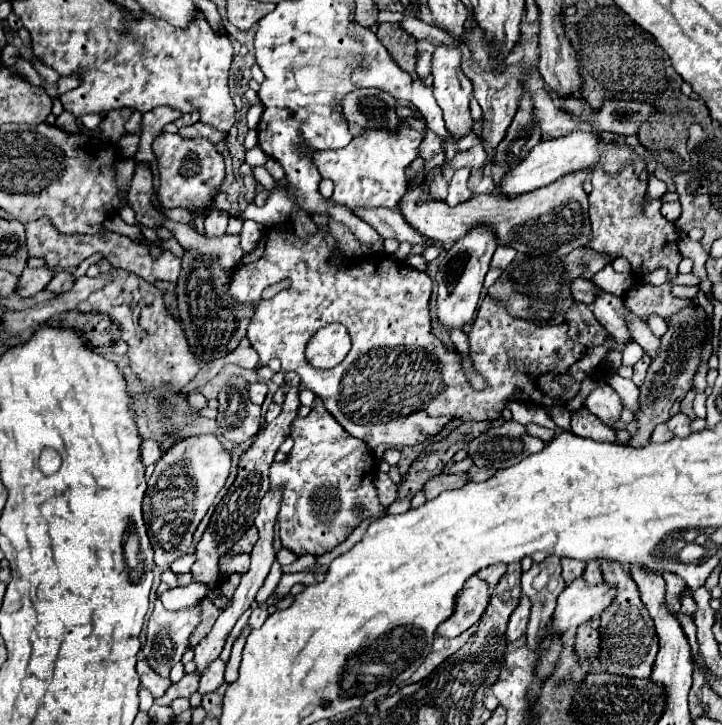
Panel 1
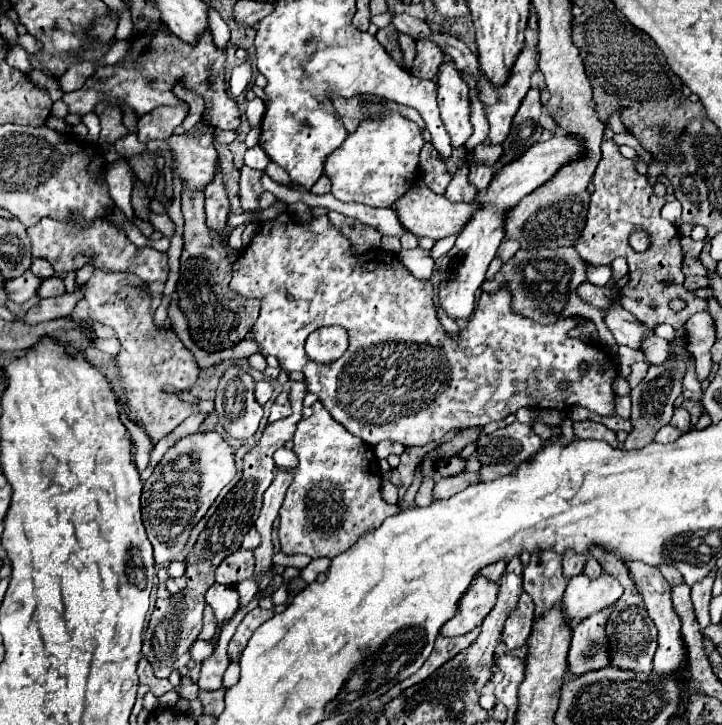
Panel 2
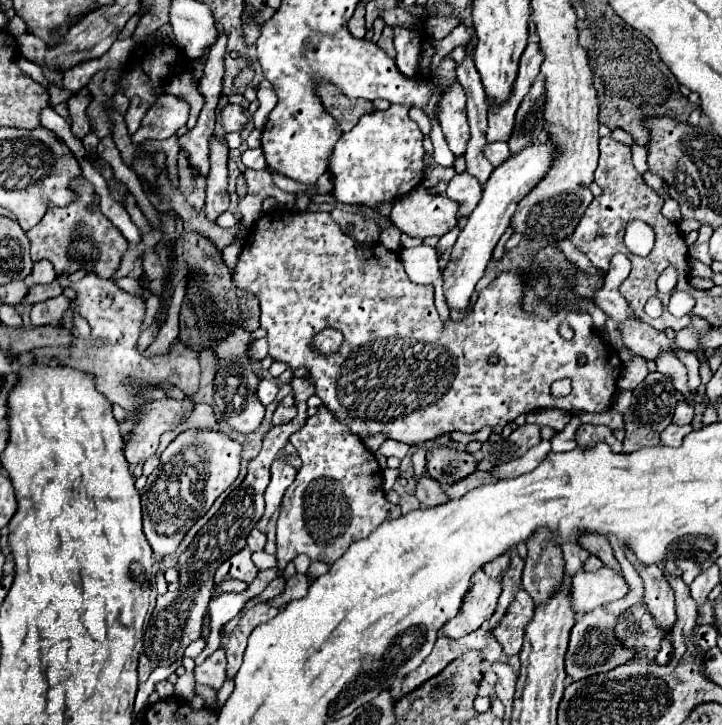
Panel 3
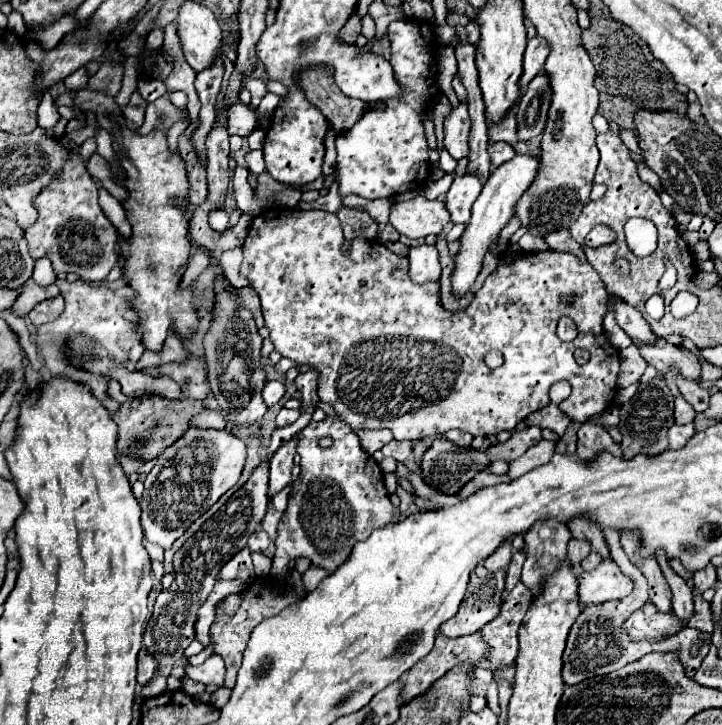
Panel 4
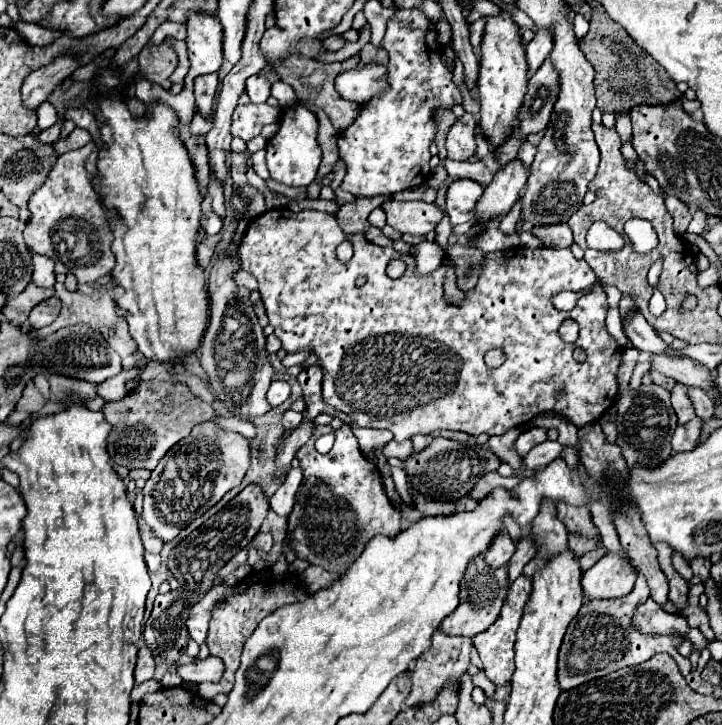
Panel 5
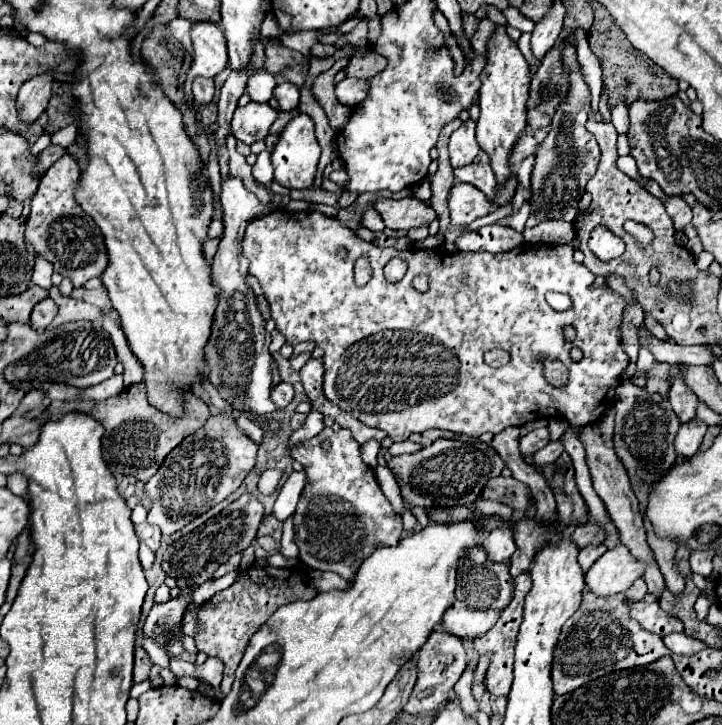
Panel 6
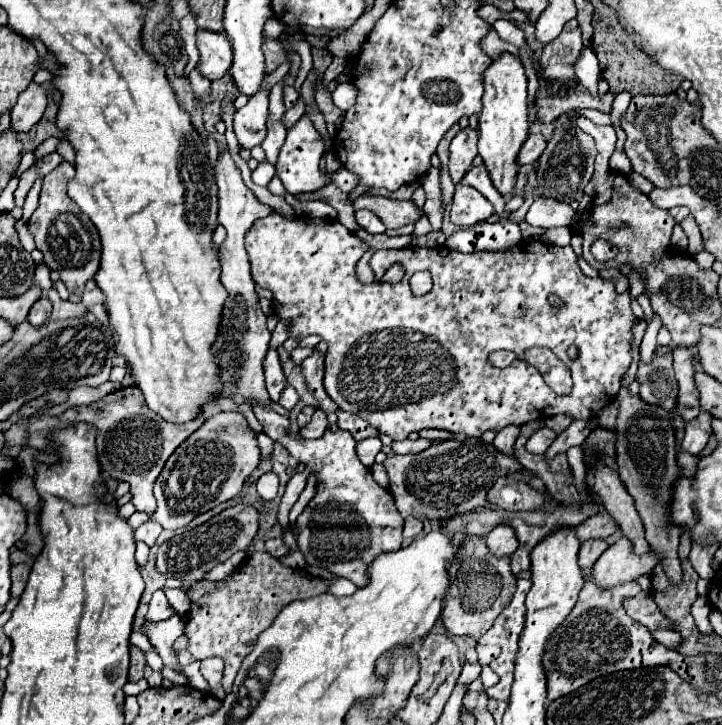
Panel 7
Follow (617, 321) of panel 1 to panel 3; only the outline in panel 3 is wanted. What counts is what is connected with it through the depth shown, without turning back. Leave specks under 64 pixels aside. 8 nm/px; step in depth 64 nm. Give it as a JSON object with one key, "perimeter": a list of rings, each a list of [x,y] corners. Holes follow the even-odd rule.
{"perimeter":[[[626,318],[624,322],[620,322],[618,336],[626,348],[648,360],[654,360],[662,348],[672,350],[668,338],[662,332],[636,318]]]}

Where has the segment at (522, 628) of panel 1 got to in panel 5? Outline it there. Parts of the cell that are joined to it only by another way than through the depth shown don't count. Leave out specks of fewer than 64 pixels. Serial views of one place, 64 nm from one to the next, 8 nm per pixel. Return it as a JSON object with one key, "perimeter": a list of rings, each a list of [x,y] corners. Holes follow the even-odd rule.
{"perimeter":[[[520,576],[508,590],[508,596],[504,600],[504,606],[502,606],[502,612],[500,612],[500,618],[484,632],[480,632],[476,638],[474,638],[474,646],[480,654],[480,660],[484,664],[484,672],[486,676],[498,686],[498,684],[504,684],[512,678],[512,672],[514,672],[514,642],[516,642],[516,630],[518,630],[518,624],[520,624],[520,618],[522,618],[522,610],[528,602],[528,596],[532,592],[532,580],[528,580],[526,576]]]}

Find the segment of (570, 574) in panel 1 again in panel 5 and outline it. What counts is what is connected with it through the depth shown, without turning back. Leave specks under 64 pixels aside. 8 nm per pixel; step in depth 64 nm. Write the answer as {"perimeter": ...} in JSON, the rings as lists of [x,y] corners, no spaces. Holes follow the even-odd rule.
{"perimeter":[[[570,534],[568,546],[570,546],[570,550],[574,552],[574,556],[580,558],[582,554],[586,554],[586,552],[590,552],[590,550],[596,548],[596,540],[588,540],[588,538],[584,538],[584,536],[572,536],[572,534]]]}

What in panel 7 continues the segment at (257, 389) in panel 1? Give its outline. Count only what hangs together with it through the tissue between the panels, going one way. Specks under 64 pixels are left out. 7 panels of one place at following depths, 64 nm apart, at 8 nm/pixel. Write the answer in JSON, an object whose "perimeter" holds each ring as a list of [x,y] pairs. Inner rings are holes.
{"perimeter":[[[286,386],[284,388],[284,392],[280,394],[280,406],[284,406],[286,410],[290,410],[290,408],[294,408],[294,404],[298,402],[298,392],[292,388],[292,386]]]}

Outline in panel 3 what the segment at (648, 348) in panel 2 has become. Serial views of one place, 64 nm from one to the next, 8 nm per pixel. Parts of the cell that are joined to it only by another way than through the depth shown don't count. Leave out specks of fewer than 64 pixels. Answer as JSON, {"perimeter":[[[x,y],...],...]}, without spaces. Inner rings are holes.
{"perimeter":[[[660,352],[660,356],[656,358],[656,368],[662,372],[662,374],[668,374],[674,378],[674,384],[676,388],[686,396],[686,398],[694,398],[698,402],[702,402],[704,398],[702,396],[696,396],[694,392],[688,390],[686,386],[686,366],[672,354],[672,352]]]}

